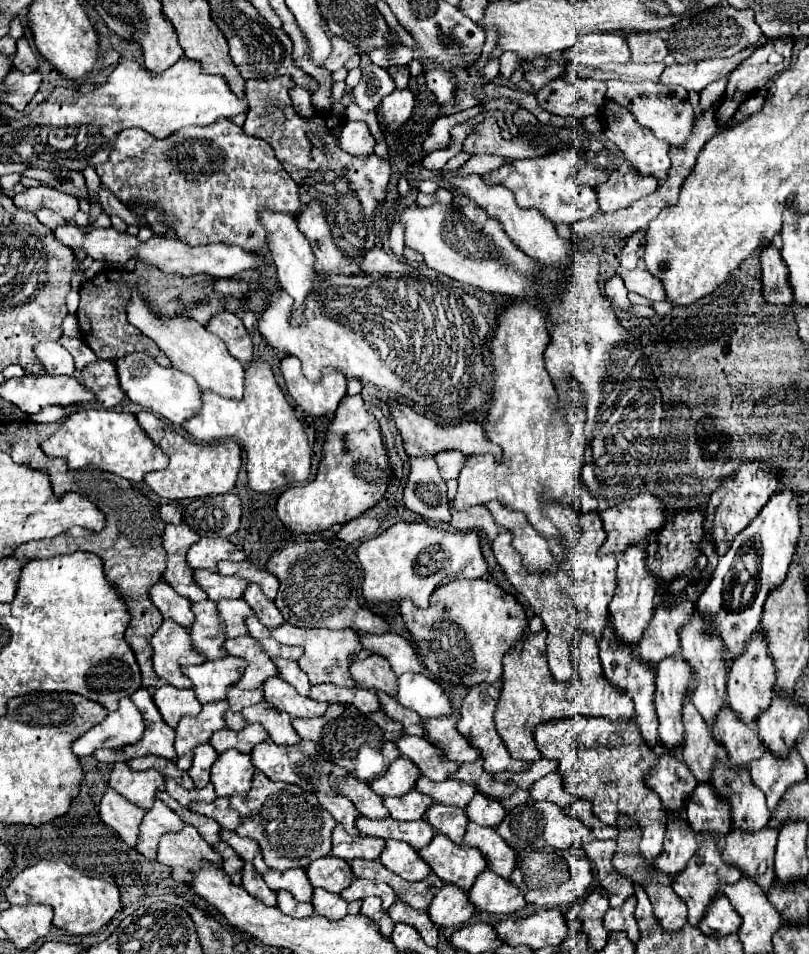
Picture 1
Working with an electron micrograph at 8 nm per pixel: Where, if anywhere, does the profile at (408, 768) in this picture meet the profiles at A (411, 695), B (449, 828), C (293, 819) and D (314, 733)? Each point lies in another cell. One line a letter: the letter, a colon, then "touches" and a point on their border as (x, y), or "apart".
A: apart
B: apart
C: apart
D: touches (385, 770)

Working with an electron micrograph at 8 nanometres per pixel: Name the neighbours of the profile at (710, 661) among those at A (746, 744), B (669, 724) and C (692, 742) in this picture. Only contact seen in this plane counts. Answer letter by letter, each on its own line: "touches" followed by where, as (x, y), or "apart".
A: touches (717, 713)
B: touches (691, 669)
C: touches (697, 710)

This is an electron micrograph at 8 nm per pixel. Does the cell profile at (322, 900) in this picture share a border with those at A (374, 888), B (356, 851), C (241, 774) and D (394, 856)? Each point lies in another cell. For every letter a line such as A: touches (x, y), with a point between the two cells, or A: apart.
A: touches (347, 901)
B: apart
C: apart
D: apart

